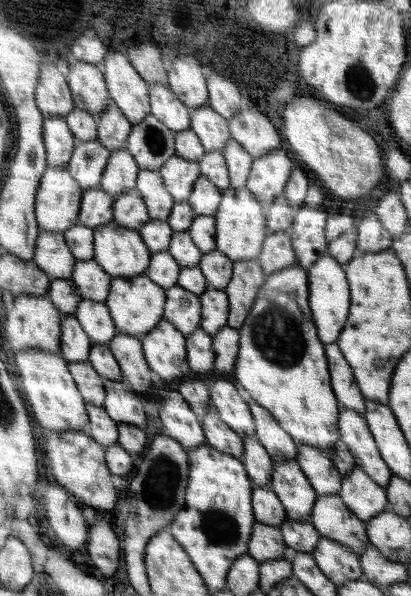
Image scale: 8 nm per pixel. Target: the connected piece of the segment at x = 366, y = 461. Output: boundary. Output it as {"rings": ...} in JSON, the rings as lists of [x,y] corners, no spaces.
{"rings":[[[342,404],[339,406],[340,438],[354,455],[355,466],[362,469],[362,472],[365,472],[376,484],[386,488],[394,474],[380,456],[366,419],[355,410],[346,408]]]}

